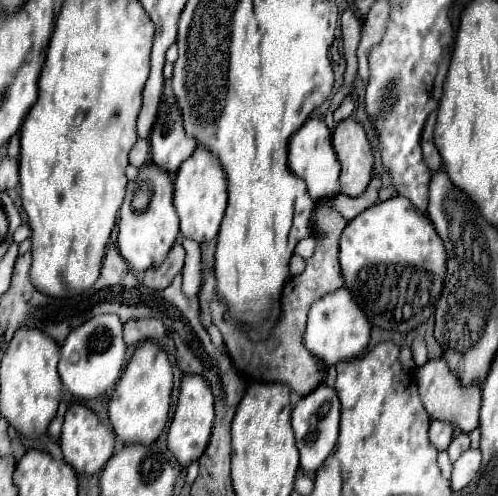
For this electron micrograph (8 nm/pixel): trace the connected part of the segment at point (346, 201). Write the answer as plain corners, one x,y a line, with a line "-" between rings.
373,177
363,195
359,195
359,197
347,197
347,195
339,193
339,195
335,195
333,199
327,199
327,203
329,203
333,209
337,209
347,221
351,221
351,219
353,219
355,215
359,215
363,209
367,209
369,205
375,205
375,203
377,203
377,191
379,191
379,187
381,187
381,181
379,181
377,177

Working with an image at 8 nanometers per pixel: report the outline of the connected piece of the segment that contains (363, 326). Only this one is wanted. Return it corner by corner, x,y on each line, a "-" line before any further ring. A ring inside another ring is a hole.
341,287
313,303
313,307
309,311
303,341
305,341
307,351
313,357
321,359
325,365
335,365
339,361
349,361
349,359
361,355
361,351
369,343
369,337
371,337
371,327
369,327
367,317
361,313
361,309
353,301
351,293
345,287

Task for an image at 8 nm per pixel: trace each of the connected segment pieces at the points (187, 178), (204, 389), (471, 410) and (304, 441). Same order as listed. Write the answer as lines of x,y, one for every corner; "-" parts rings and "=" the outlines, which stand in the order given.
197,147
195,153
181,163
181,169
175,177
175,209
181,217
181,233
187,239
193,239
197,243
211,241
219,233
221,219
225,215
227,207
227,181
225,173
221,169
221,163
209,149
=
185,375
179,389
179,401
177,409
167,433
167,447
177,457
177,461
187,467
191,461
197,461
201,453
205,451
205,445
209,441
209,433
213,429
213,393
203,377
197,375
=
445,359
427,361
423,367
419,367
415,371
415,379
417,379
417,385
419,385
423,405
431,413
433,419
451,421
463,433
469,433
479,425
479,409
481,409
481,389
479,389
479,385
463,387
457,381
457,377
449,371
=
325,383
317,385
309,395
297,401
291,421
293,421
293,431
295,431
295,443
301,453
301,469
309,475
315,475
315,471
323,465
323,461
333,451
337,435
339,435
339,397
335,389

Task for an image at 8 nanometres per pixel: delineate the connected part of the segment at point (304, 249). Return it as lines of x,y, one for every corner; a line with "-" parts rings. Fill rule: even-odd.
313,235
301,239
301,241
297,243
297,247
295,247
295,253
301,255
301,257
305,257
305,259
309,259
309,257
315,253
315,243
317,243
317,239
315,239

